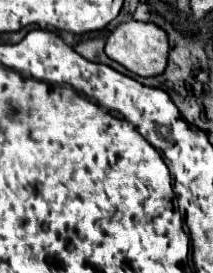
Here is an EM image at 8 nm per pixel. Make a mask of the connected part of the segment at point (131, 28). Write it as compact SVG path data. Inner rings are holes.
M138 20L122 22L120 26L116 26L116 30L108 36L108 42L106 42L106 56L116 60L126 70L130 70L138 76L162 74L168 64L168 50L170 50L168 34L152 22L138 22Z

